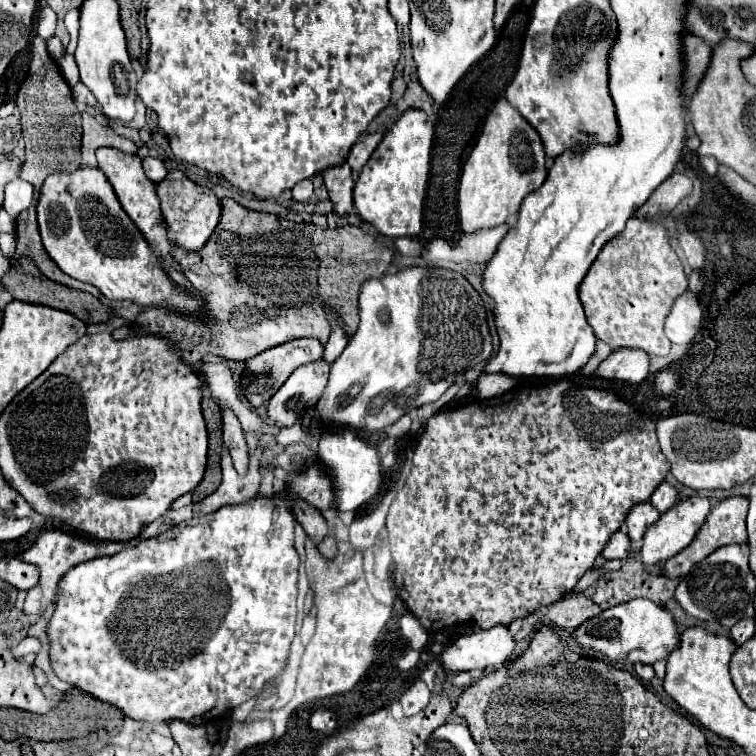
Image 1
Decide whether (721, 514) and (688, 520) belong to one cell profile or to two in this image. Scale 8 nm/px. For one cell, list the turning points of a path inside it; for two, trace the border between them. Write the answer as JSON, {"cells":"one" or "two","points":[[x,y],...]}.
{"cells":"two","points":[[684,548],[691,545],[693,538],[696,538],[699,530],[702,529],[707,516],[711,513],[713,503]]}

